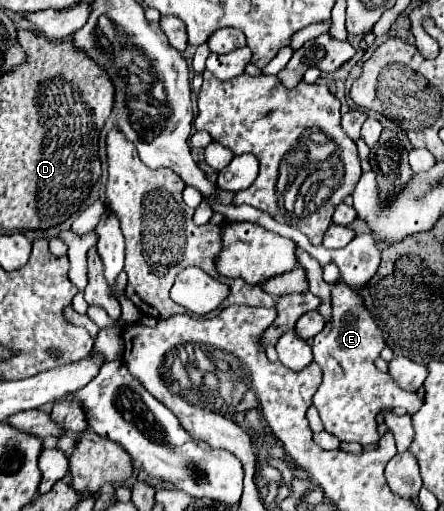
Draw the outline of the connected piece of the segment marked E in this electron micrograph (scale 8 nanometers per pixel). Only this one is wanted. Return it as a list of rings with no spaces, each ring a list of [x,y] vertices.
[[[339,283],[333,287],[333,321],[315,337],[313,343],[313,357],[315,363],[323,371],[323,381],[313,397],[313,405],[317,407],[321,421],[325,425],[325,431],[333,433],[341,441],[355,441],[361,445],[371,445],[379,441],[379,433],[375,417],[381,409],[381,405],[395,405],[391,407],[405,407],[407,411],[417,411],[421,407],[421,401],[415,393],[399,389],[387,373],[379,373],[373,365],[373,361],[379,357],[379,351],[383,349],[383,333],[373,323],[371,313],[365,309],[363,299],[357,291],[347,287],[345,283]]]

